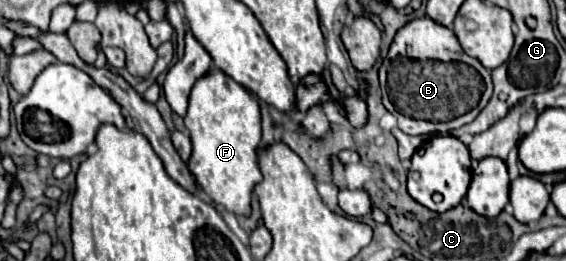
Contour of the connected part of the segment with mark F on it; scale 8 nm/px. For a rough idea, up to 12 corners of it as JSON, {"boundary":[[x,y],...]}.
{"boundary":[[210,70],[184,124],[196,188],[250,216],[258,100]]}

